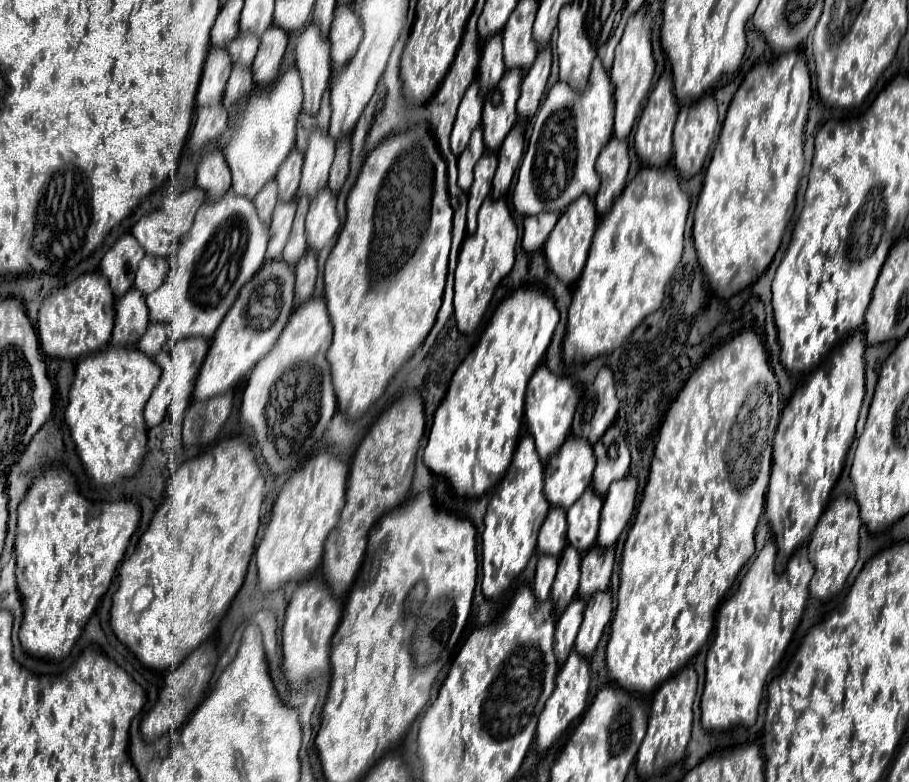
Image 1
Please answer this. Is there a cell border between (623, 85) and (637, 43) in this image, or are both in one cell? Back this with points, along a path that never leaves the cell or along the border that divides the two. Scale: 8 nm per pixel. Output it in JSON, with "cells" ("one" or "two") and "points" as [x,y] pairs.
{"cells":"one","points":[[628,82],[635,66]]}

